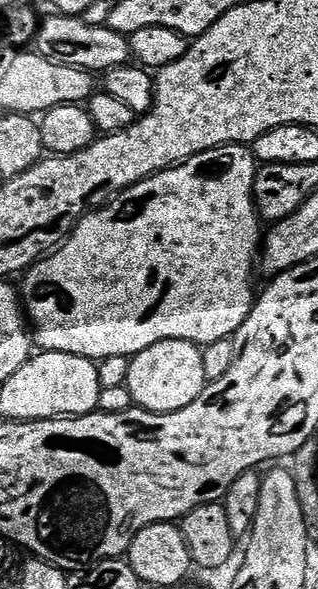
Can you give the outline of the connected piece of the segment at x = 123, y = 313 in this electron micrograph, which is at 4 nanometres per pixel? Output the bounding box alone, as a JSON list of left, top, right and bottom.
[21,145,261,360]

